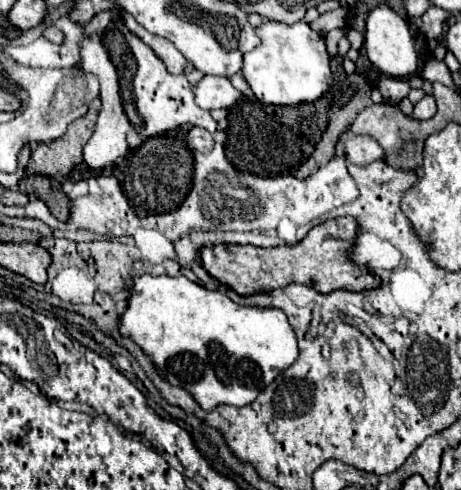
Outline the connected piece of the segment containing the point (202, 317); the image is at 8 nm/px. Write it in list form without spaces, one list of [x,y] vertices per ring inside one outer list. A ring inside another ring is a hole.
[[[142,274],[130,284],[130,298],[120,316],[120,334],[130,336],[148,354],[158,372],[172,380],[172,386],[184,388],[194,396],[202,410],[210,412],[220,404],[246,406],[264,386],[298,358],[296,336],[286,314],[274,308],[250,308],[232,302],[226,294],[208,292],[186,276],[150,276]]]

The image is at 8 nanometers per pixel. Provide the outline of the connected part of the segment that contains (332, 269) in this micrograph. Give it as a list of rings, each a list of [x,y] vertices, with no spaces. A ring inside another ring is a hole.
[[[344,216],[336,220],[326,220],[320,226],[312,228],[306,234],[306,238],[296,246],[278,246],[278,248],[256,248],[256,246],[236,246],[236,244],[212,246],[200,250],[200,260],[204,270],[212,278],[230,286],[240,296],[270,292],[276,288],[284,288],[292,282],[300,282],[322,294],[334,290],[350,290],[350,292],[374,290],[382,284],[380,278],[360,268],[348,256],[348,252],[356,244],[358,234],[360,226],[356,224],[356,220],[352,220],[352,216]]]

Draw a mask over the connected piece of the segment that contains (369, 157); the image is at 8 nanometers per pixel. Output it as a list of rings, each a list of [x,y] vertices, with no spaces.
[[[350,136],[344,142],[344,152],[338,156],[344,156],[352,164],[364,166],[364,164],[372,164],[374,160],[380,160],[384,152],[370,136]]]

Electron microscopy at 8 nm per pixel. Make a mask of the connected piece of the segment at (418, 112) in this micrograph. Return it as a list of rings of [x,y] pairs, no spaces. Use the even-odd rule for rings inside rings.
[[[424,96],[418,104],[414,104],[412,116],[416,120],[430,120],[434,114],[436,114],[436,102],[432,96]]]

